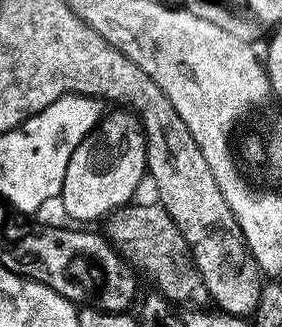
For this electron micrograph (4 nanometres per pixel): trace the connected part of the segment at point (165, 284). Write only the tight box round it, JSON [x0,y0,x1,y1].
[103,204,211,308]

